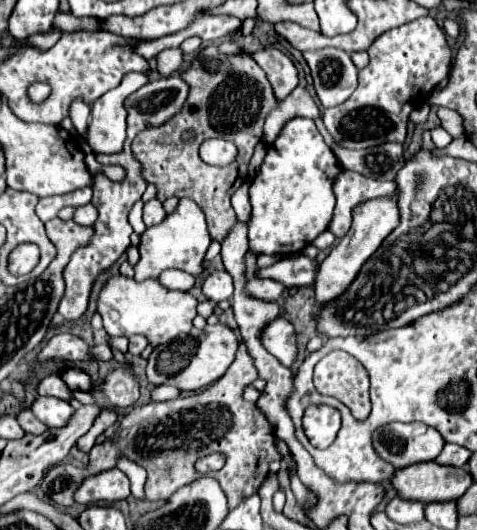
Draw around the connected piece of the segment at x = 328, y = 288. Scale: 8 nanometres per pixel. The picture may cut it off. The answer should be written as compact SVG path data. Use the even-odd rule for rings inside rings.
M398 194L394 198L374 198L374 200L362 202L362 204L358 204L358 208L354 208L352 226L350 226L348 234L330 250L330 254L324 258L324 262L318 268L316 284L314 284L318 306L326 306L326 304L334 302L348 290L350 282L354 282L354 278L358 276L364 262L380 248L384 238L398 226L398 222L400 222Z

